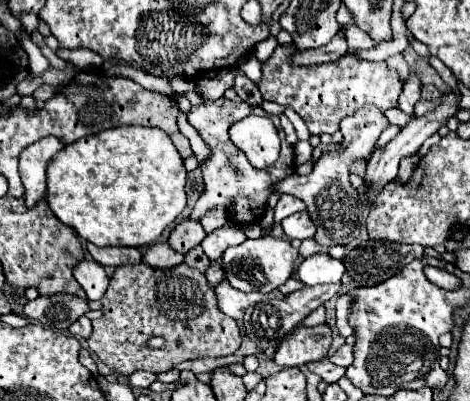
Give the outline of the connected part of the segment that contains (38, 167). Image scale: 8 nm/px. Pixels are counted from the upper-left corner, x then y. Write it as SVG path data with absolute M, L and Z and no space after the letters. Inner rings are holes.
M45 137L29 145L19 159L19 173L25 187L25 205L35 207L45 199L47 193L47 165L63 149L63 143L57 137Z

